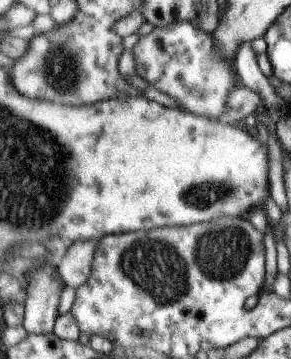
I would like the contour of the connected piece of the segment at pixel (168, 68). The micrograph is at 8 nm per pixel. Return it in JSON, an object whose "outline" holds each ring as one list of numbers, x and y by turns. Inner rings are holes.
{"outline":[[178,22,155,27,146,36,141,36,133,47,136,59,136,72,150,86,175,99,186,111,207,119,221,119,228,110,228,95,241,84,234,60,226,57,220,44,211,33,201,30,195,22]]}

